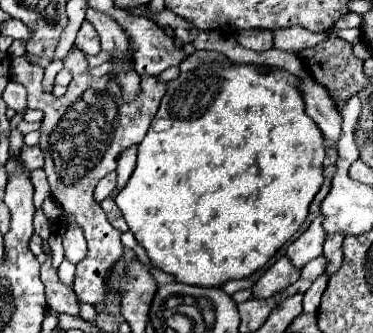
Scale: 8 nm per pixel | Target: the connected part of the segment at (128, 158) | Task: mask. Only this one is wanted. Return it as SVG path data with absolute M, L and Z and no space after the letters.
M129 148L125 154L121 154L119 166L117 166L117 176L119 176L119 180L117 180L117 188L113 190L113 194L117 194L119 190L123 190L123 186L127 184L129 174L131 174L133 168L135 168L135 158L137 158L135 148Z

